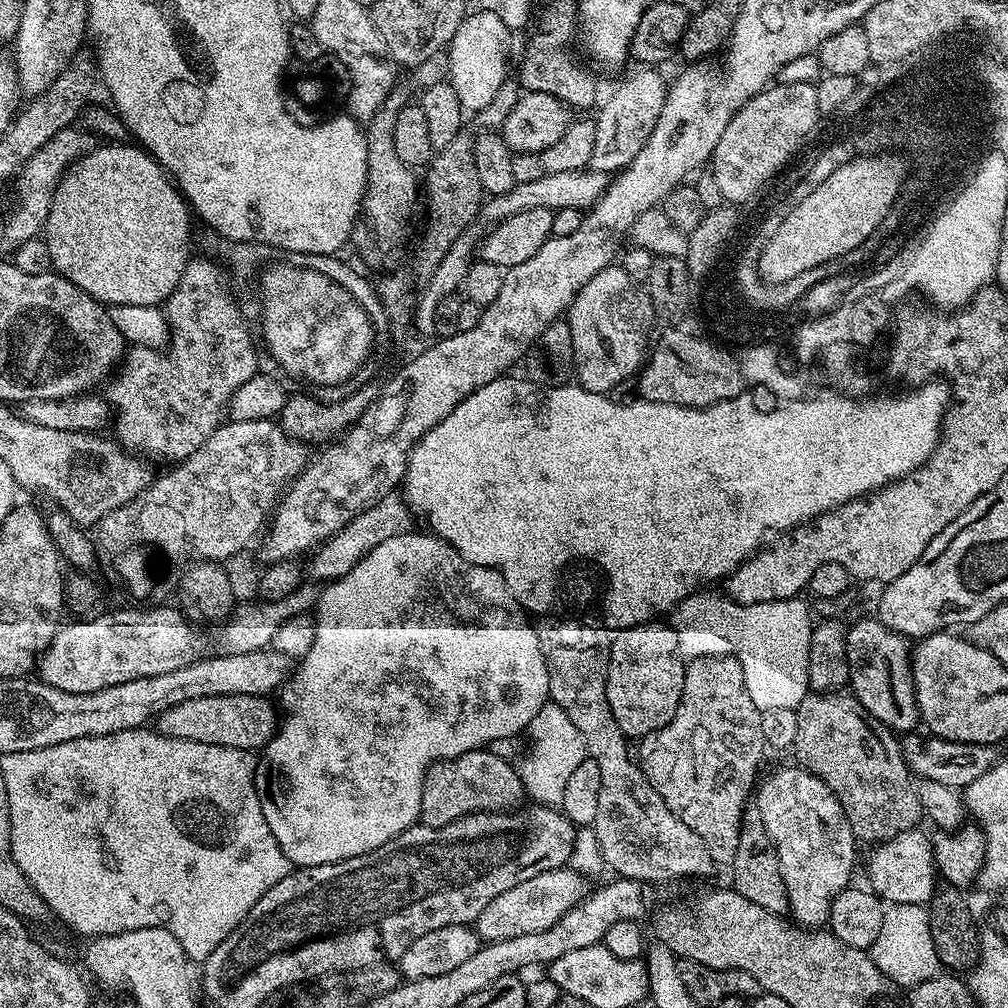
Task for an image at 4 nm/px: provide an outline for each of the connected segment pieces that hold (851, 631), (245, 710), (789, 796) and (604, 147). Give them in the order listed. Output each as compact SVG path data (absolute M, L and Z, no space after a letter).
M878 618L860 620L848 628L846 654L850 692L863 706L864 711L892 729L893 733L911 733L915 729L912 727L919 725L921 719L912 681L909 637L890 630Z
M207 696L206 698L194 698L186 702L178 702L178 706L170 706L160 712L160 715L155 717L154 728L161 736L173 736L175 740L189 740L190 742L206 742L214 746L230 746L231 748L240 748L243 752L251 753L252 748L256 750L263 749L265 744L272 740L272 736L278 727L278 708L275 703L271 704L271 699L262 696Z
M791 767L776 768L765 780L763 777L759 781L754 792L754 806L760 812L762 822L766 826L766 834L772 839L772 845L776 848L782 882L788 894L788 912L791 919L801 929L816 930L827 925L832 899L843 888L849 887L851 880L848 879L851 878L852 867L856 864L858 841L856 835L850 830L850 822L838 798L830 790L830 786L826 786L822 778L810 774L804 768Z
M656 70L636 72L602 107L595 113L596 133L594 134L594 154L591 171L616 174L628 167L650 138L658 118L662 114L664 100L668 96L666 80Z

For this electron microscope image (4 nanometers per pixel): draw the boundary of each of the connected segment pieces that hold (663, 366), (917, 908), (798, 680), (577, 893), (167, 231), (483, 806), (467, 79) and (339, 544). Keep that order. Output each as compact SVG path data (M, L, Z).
M669 327L668 331L662 334L662 338L658 339L652 364L644 362L638 373L639 399L677 404L683 408L709 408L740 395L745 391L746 381L739 361L735 355L725 356L718 348L719 346L711 348L687 334L677 334Z
M888 904L882 918L882 930L870 949L874 966L886 974L901 989L910 990L916 984L932 980L941 971L938 950L934 950L934 934L930 934L928 910L922 904Z
M701 590L686 597L671 613L670 627L678 636L681 657L689 661L703 656L732 656L744 667L746 690L750 690L750 702L754 702L754 706L759 708L761 713L780 712L783 708L795 710L810 692L808 655L814 616L810 611L809 601L807 604L804 598L793 598L765 604L740 604L727 595L719 596L712 591L716 590Z
M573 867L555 868L549 872L538 874L534 878L526 878L526 882L518 882L514 890L506 890L506 894L498 894L482 914L474 921L476 935L484 942L522 938L522 934L538 934L538 930L546 930L558 922L564 914L580 903L586 896L583 875Z
M108 142L103 146L93 148L91 152L87 152L85 156L75 161L69 167L67 173L60 177L56 192L52 195L52 205L42 229L42 239L44 239L46 246L50 250L52 267L61 276L66 277L70 282L74 282L74 286L78 286L83 292L90 294L105 306L114 304L121 304L122 306L163 305L170 293L178 286L178 282L182 278L190 259L188 243L192 240L192 224L188 221L188 212L190 216L189 205L186 203L180 189L170 179L168 173L143 148L132 142Z
M487 750L467 752L452 760L437 760L424 776L419 823L441 828L472 812L503 812L515 809L525 799L526 793L517 769L510 765L512 764L507 759L496 757Z
M481 8L477 9L474 14L465 15L463 22L459 24L459 28L455 31L454 38L446 50L446 63L448 82L454 86L460 105L466 112L475 114L485 109L508 79L512 36L514 36L513 31L502 22L502 18L499 18L492 11Z
M389 494L383 496L374 506L370 506L362 514L358 514L346 526L335 533L330 539L325 540L323 544L317 547L317 550L309 564L306 564L306 572L316 580L331 582L338 577L344 576L351 570L355 564L362 562L374 546L382 546L386 538L394 538L398 534L409 531L408 516L410 509L399 495Z

